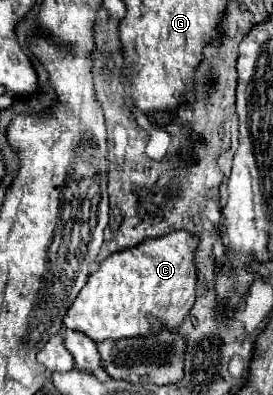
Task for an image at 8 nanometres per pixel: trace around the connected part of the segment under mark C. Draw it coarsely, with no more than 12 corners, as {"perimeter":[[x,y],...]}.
{"perimeter":[[197,240],[111,254],[63,318],[97,344],[179,330]]}

